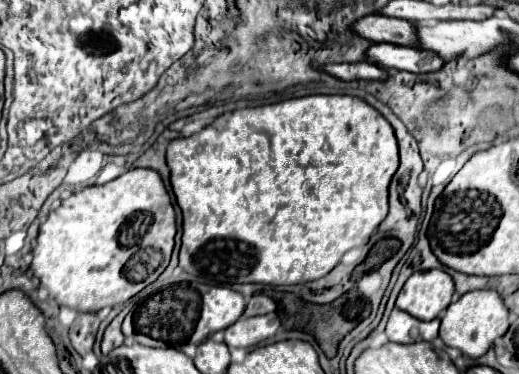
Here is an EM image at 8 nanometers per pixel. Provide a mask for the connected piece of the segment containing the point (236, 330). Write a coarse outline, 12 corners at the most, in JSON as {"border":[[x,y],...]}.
{"border":[[276,312],[240,318],[224,330],[230,348],[252,348],[276,334]]}

